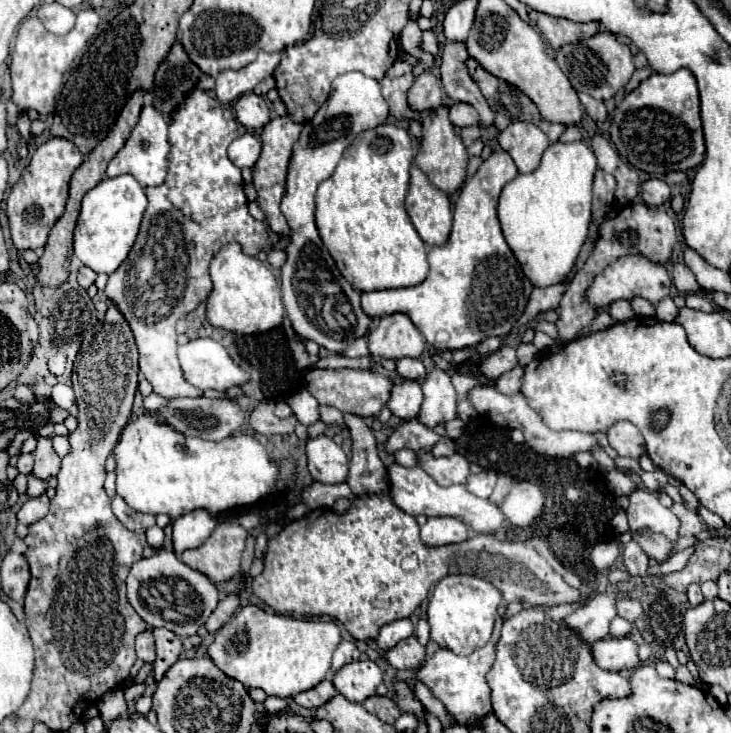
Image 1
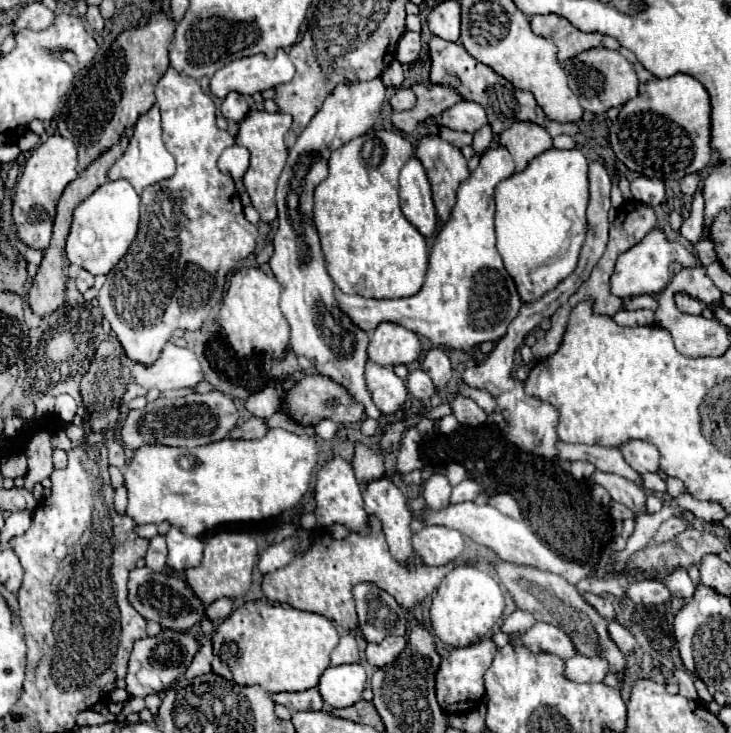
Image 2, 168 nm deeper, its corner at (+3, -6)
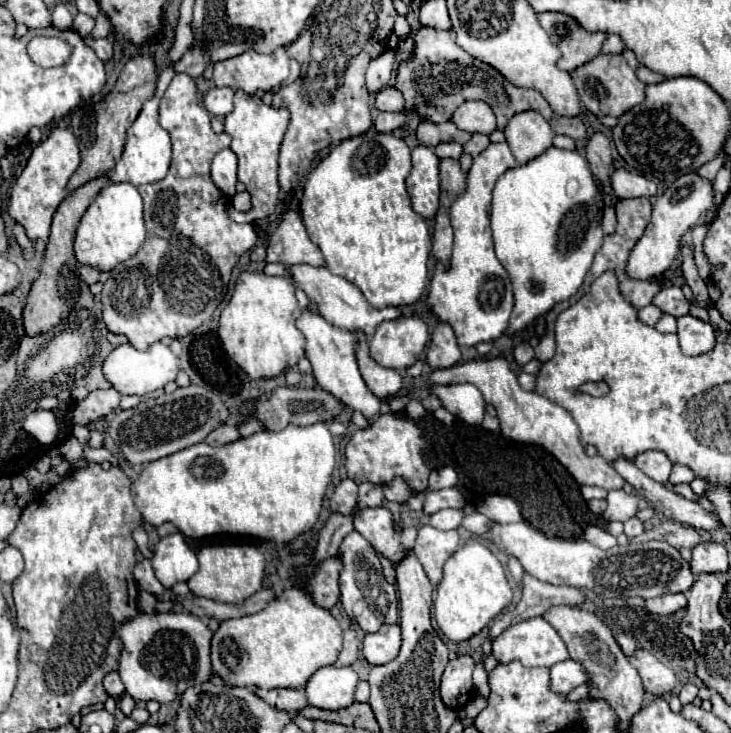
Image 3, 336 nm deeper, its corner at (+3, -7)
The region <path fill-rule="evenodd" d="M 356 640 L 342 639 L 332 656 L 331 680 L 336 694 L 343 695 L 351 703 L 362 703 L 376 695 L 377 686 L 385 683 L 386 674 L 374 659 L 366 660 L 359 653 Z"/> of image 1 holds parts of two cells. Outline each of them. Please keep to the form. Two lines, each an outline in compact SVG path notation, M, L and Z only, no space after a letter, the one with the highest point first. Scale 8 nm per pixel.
M349 638L342 639L337 649L335 649L335 652L333 652L330 672L337 672L341 667L344 667L346 663L363 659L364 655L359 653L357 646L360 647L356 640Z
M366 657L346 663L330 675L336 694L343 695L351 703L362 703L367 697L376 695L377 686L386 681L383 679L386 674L374 659L365 660Z

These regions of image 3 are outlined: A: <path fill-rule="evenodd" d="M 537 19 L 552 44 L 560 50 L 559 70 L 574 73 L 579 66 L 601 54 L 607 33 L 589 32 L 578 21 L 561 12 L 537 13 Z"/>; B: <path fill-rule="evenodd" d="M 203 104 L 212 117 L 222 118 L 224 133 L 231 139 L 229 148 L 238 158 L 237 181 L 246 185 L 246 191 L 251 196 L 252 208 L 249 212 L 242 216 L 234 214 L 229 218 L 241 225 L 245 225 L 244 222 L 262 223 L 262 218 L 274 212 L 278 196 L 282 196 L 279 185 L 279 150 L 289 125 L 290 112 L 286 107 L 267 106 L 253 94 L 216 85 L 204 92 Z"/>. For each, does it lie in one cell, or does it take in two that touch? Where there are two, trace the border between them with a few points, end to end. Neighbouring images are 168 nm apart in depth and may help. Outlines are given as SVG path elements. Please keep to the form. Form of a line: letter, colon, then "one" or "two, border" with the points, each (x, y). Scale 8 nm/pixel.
A: one
B: two, border (235, 91), (232, 97), (232, 108), (222, 118)

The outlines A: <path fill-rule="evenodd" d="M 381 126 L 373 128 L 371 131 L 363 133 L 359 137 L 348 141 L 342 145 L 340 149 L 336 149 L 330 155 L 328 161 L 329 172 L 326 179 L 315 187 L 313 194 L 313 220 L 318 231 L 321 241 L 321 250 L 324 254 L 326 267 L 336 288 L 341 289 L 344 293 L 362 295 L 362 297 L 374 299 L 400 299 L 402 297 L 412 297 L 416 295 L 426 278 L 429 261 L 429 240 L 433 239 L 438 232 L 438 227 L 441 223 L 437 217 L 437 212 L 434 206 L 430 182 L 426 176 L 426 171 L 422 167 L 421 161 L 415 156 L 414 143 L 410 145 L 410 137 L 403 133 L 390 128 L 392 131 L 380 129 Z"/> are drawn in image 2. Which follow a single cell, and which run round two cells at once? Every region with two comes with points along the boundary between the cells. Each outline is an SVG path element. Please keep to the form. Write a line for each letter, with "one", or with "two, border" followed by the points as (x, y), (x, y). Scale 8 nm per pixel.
A: two, border (414, 156), (401, 168), (398, 174), (399, 205), (405, 218), (424, 237), (429, 239)

